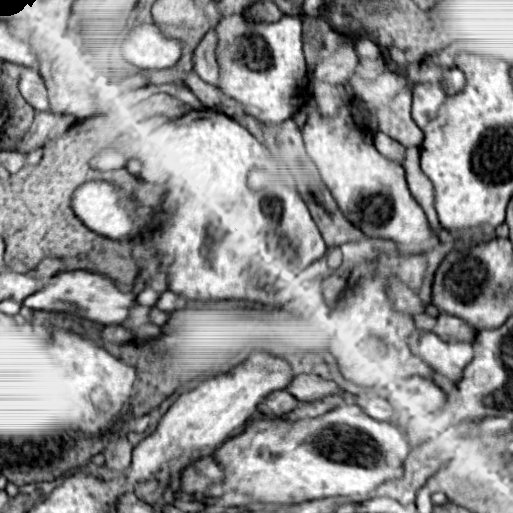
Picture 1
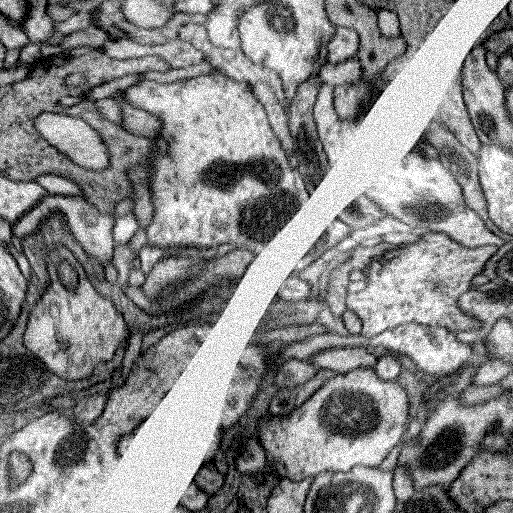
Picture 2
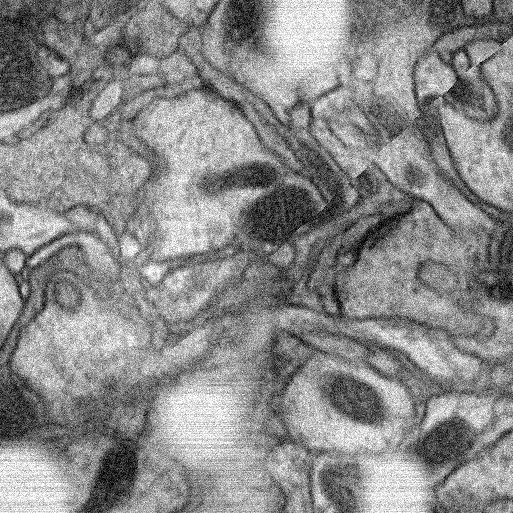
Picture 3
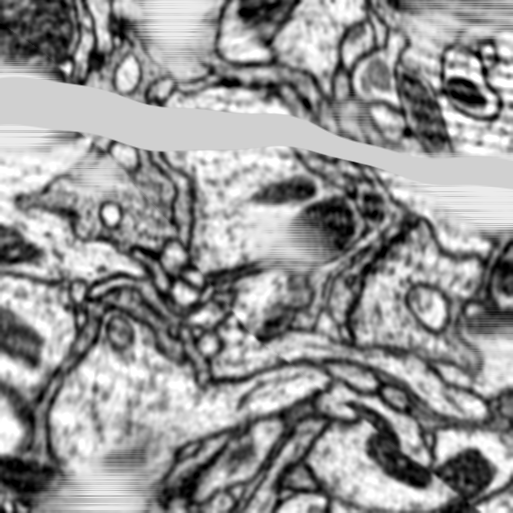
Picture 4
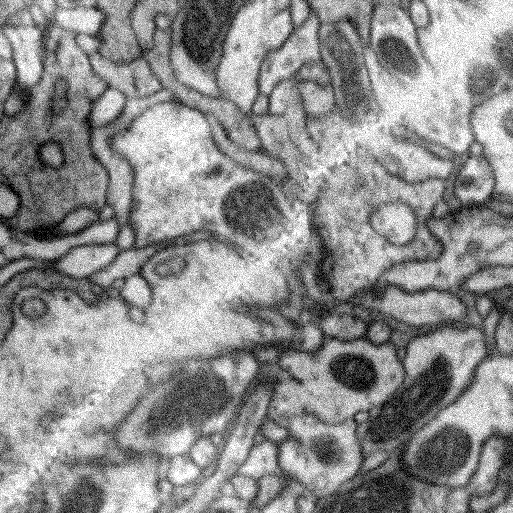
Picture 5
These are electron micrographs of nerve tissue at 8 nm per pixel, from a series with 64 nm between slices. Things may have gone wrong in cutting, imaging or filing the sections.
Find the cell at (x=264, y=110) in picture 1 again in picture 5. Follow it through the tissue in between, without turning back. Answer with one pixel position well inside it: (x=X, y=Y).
(x=257, y=29)

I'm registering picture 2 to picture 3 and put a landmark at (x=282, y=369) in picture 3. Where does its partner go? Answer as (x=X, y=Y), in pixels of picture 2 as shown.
(x=291, y=402)

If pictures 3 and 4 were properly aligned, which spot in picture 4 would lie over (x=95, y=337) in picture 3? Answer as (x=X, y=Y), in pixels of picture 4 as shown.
(x=137, y=386)

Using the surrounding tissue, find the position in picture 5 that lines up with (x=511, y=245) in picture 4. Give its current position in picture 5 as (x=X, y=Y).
(x=462, y=161)

